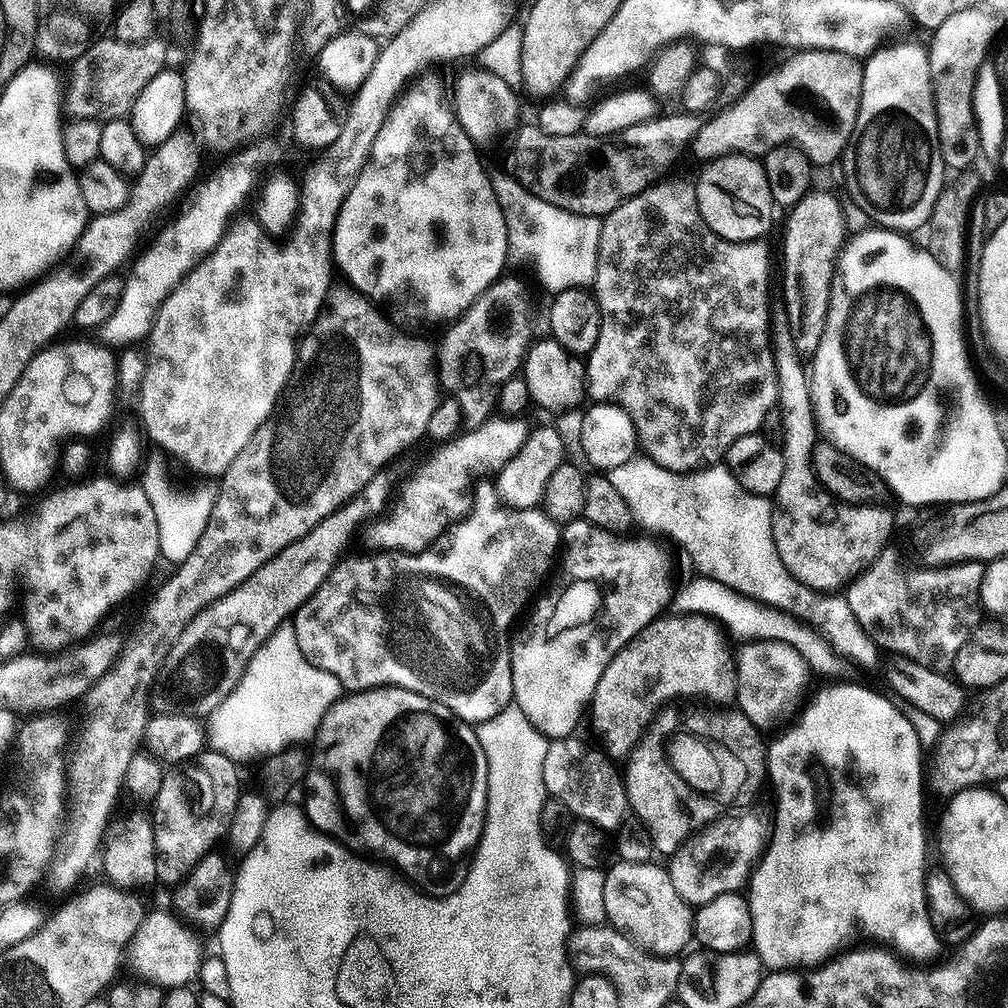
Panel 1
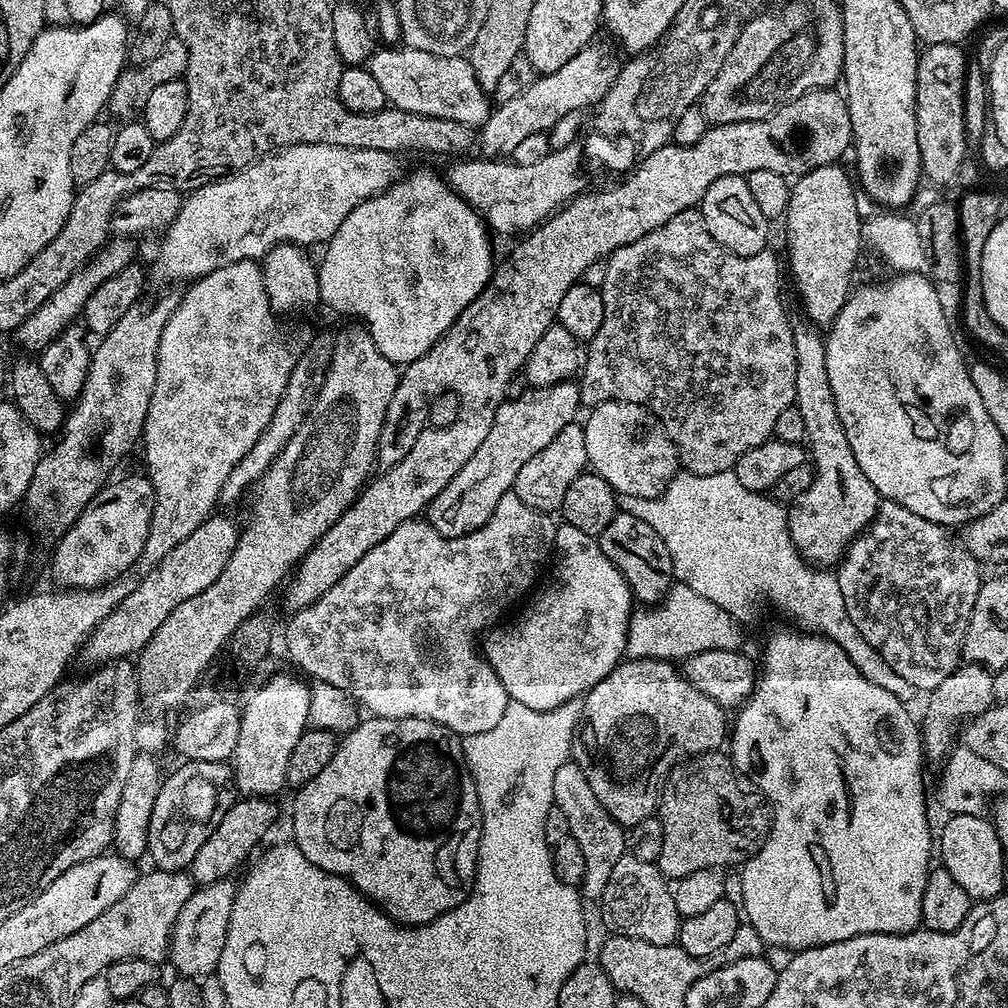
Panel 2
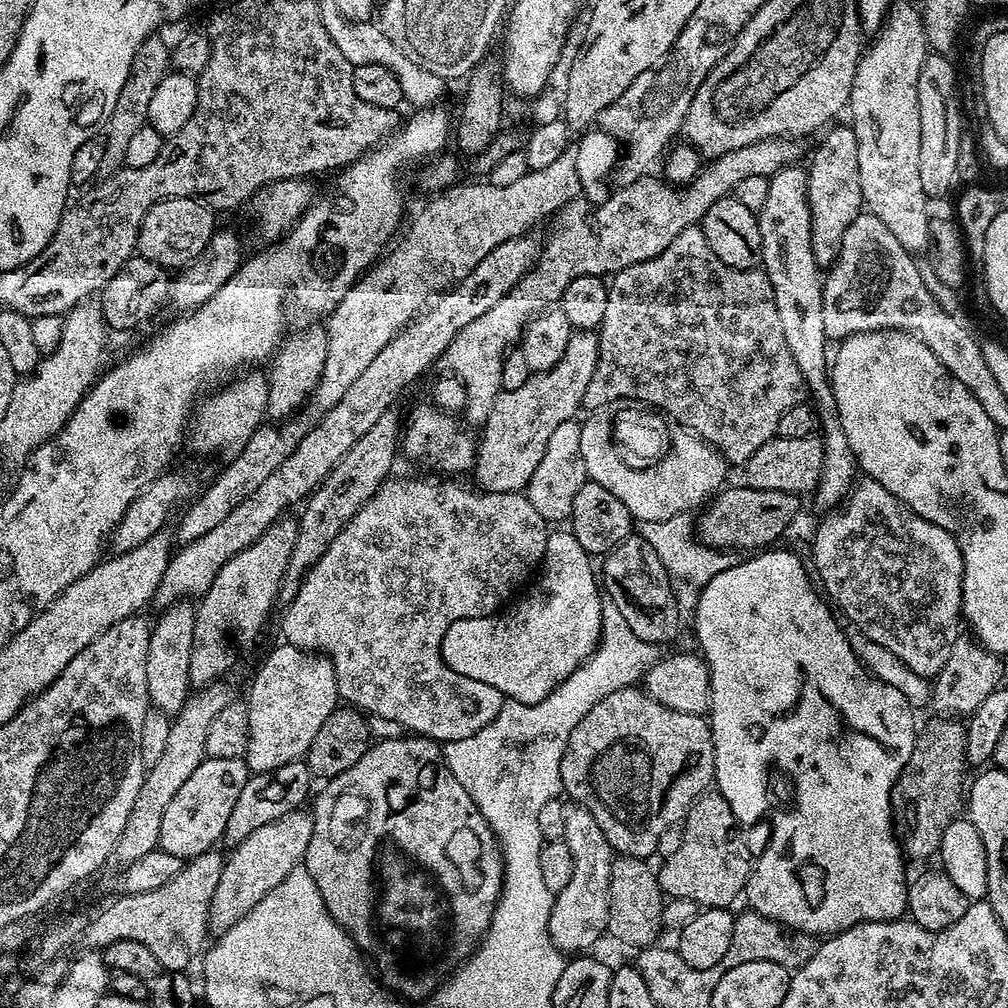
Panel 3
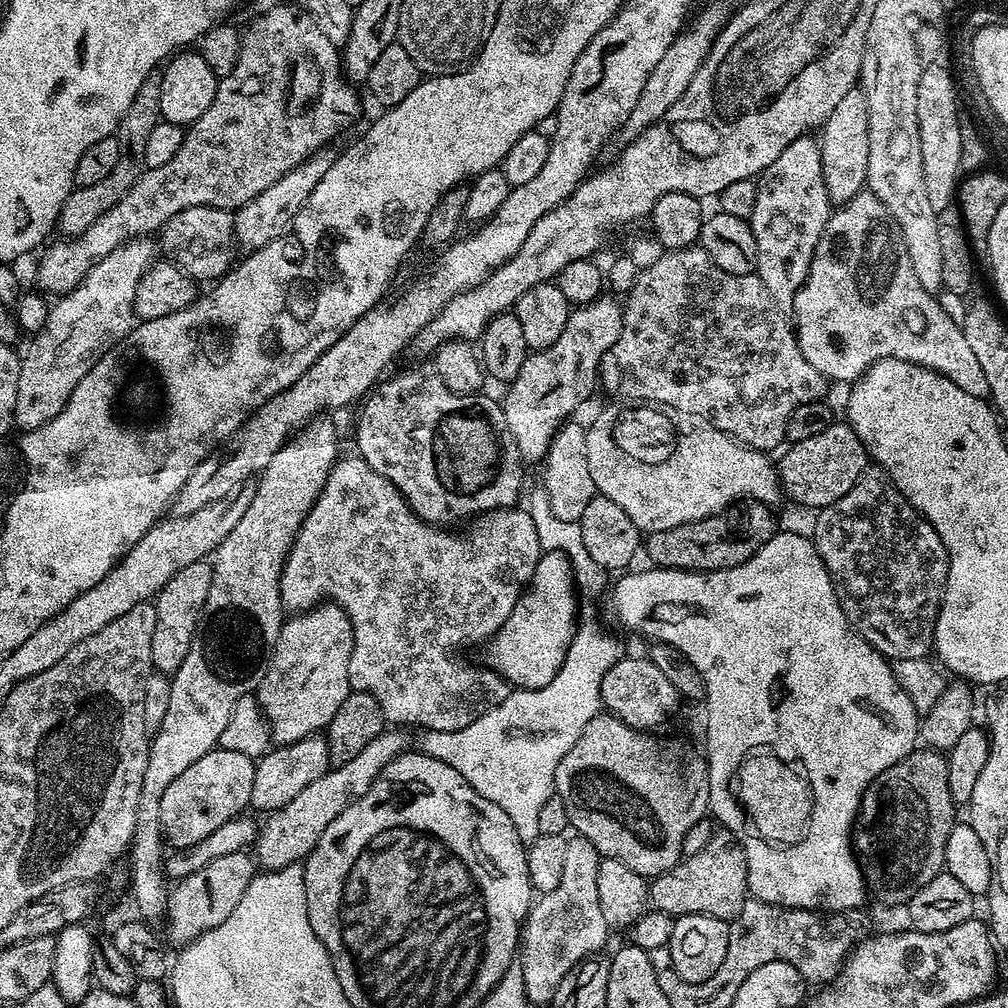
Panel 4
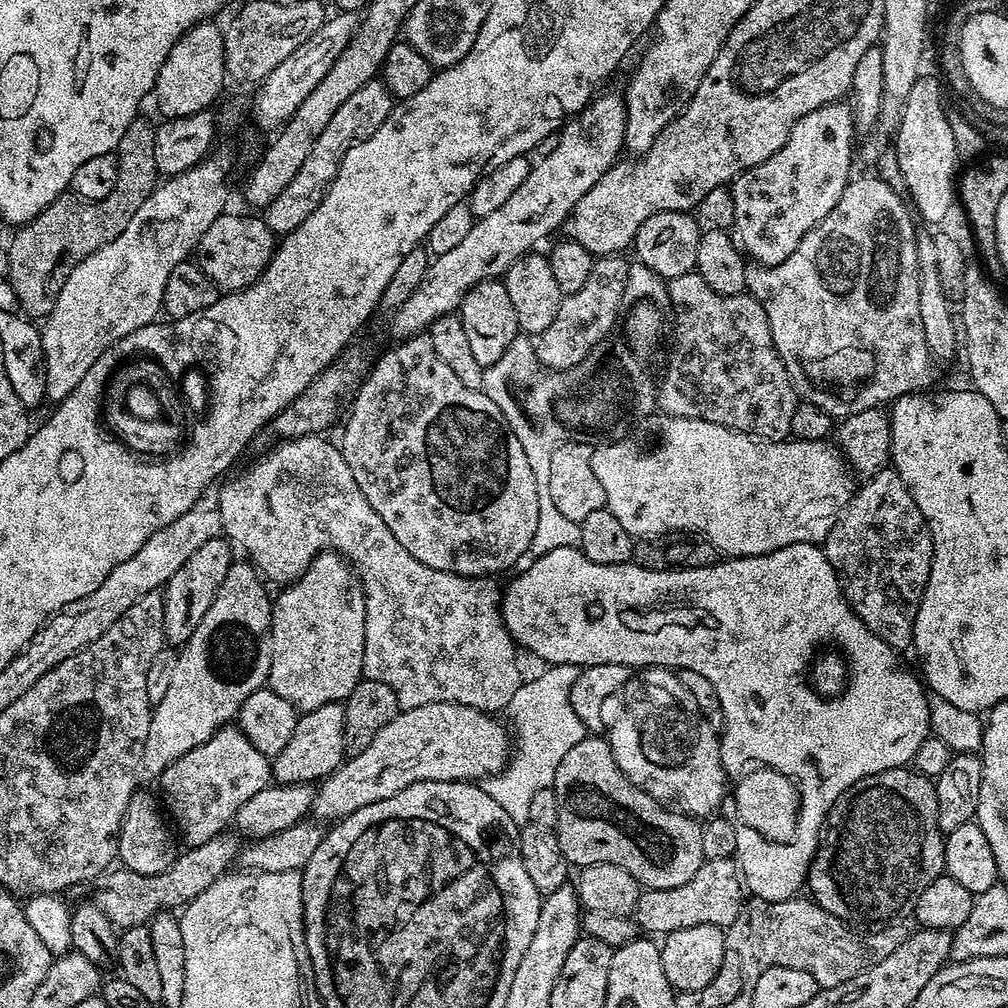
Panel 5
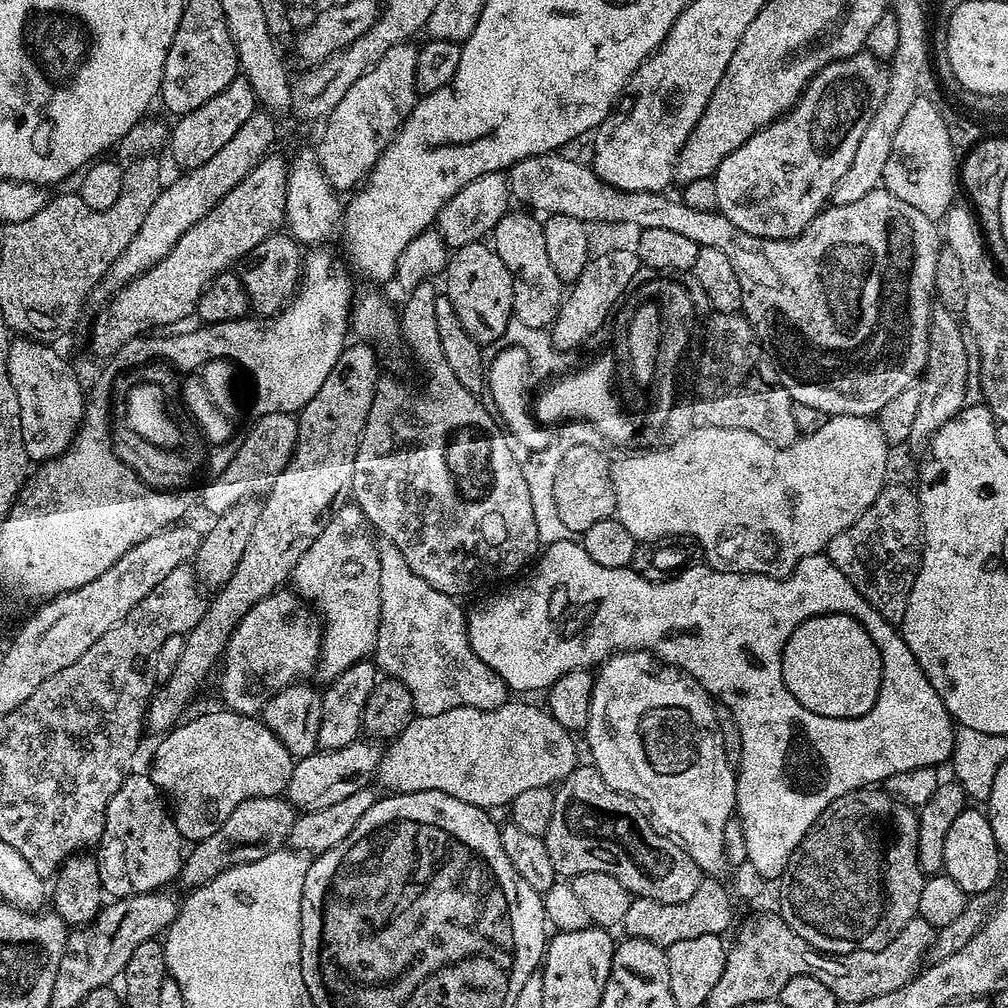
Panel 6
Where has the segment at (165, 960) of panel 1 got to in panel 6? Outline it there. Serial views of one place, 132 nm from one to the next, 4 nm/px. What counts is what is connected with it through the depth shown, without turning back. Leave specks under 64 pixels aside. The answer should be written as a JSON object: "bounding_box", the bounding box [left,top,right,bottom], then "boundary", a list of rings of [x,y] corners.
{"bounding_box":[378,702,578,810],"boundary":[[[509,702],[500,708],[494,710],[478,710],[477,708],[455,708],[454,710],[446,710],[442,714],[430,714],[429,716],[416,716],[410,722],[410,726],[406,726],[406,730],[402,730],[402,734],[398,734],[395,740],[391,741],[383,749],[380,757],[380,771],[378,773],[379,783],[384,783],[389,793],[397,792],[421,792],[422,790],[438,790],[442,794],[450,794],[454,798],[462,798],[462,802],[470,802],[470,806],[478,806],[485,810],[493,810],[492,808],[500,808],[511,805],[514,798],[518,798],[518,794],[522,794],[525,790],[534,790],[535,788],[546,788],[549,786],[559,785],[560,781],[565,780],[573,770],[578,767],[576,760],[576,744],[573,733],[568,732],[562,726],[558,726],[558,722],[554,722],[554,718],[543,707],[540,708],[536,704],[515,704]]]}

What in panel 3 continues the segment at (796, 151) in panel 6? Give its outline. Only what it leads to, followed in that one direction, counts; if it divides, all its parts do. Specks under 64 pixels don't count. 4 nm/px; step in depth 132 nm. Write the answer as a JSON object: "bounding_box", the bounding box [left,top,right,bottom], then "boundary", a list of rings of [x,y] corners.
{"bounding_box":[758,166,858,510],"boundary":[[[789,166],[775,172],[769,179],[770,194],[766,196],[766,206],[758,213],[760,233],[762,234],[763,267],[766,269],[772,289],[776,295],[776,303],[780,305],[782,318],[782,334],[786,334],[786,344],[790,346],[790,354],[794,354],[794,362],[798,362],[798,370],[802,370],[804,382],[814,407],[820,417],[820,428],[824,441],[824,461],[822,474],[814,493],[816,504],[823,510],[835,510],[847,501],[854,485],[858,480],[858,465],[854,454],[850,450],[850,442],[846,438],[846,430],[842,430],[840,415],[836,412],[836,403],[830,383],[830,341],[826,334],[824,321],[824,289],[822,287],[822,268],[816,263],[812,249],[812,211],[808,205],[808,173],[800,166]]]}

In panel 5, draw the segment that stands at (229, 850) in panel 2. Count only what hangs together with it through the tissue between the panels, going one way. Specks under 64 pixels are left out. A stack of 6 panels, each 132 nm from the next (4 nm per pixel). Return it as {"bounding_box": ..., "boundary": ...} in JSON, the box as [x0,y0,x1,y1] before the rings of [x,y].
{"bounding_box":[272,702,346,784],"boundary":[[[337,702],[303,713],[290,734],[290,742],[272,760],[272,780],[278,784],[310,784],[329,776],[346,759],[344,751],[344,705]]]}

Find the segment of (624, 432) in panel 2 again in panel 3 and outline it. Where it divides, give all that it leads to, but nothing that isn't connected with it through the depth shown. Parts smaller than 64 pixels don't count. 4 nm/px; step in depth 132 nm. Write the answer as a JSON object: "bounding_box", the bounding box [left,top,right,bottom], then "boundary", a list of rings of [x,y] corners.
{"bounding_box":[580,410,730,521],"boundary":[[[596,410],[589,416],[592,417],[588,421],[585,419],[580,426],[582,462],[586,462],[588,479],[606,486],[606,490],[610,490],[610,494],[614,494],[614,498],[618,498],[618,502],[622,502],[637,521],[669,520],[687,513],[691,504],[700,504],[704,499],[707,501],[713,494],[721,491],[725,483],[724,475],[730,471],[730,465],[706,441],[692,434],[677,435],[668,448],[664,464],[660,464],[656,472],[628,472],[628,468],[624,468],[624,464],[620,464],[620,460],[616,460],[616,456],[612,456],[608,448],[610,425],[606,411]]]}

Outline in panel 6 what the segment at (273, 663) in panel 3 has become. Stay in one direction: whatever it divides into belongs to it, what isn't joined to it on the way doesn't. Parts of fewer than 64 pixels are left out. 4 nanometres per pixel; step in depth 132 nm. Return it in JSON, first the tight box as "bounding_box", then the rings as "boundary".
{"bounding_box":[290,502,380,682],"boundary":[[[355,502],[343,504],[337,512],[332,513],[326,530],[318,534],[314,546],[310,546],[310,550],[298,558],[298,566],[293,570],[290,580],[293,585],[296,583],[294,588],[300,599],[314,606],[322,617],[324,639],[320,641],[318,676],[324,682],[335,680],[350,670],[350,666],[369,659],[375,653],[380,625],[380,549],[372,525]]]}

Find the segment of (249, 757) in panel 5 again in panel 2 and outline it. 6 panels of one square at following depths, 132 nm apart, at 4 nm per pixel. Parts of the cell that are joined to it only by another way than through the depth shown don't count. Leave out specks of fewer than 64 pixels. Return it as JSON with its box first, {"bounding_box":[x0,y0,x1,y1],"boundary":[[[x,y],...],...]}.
{"bounding_box":[147,760,238,872],"boundary":[[[190,760],[181,765],[172,777],[168,776],[163,781],[157,801],[154,802],[153,813],[149,818],[147,855],[152,856],[153,862],[156,863],[153,865],[161,872],[182,872],[191,869],[194,857],[198,855],[198,850],[202,850],[206,838],[214,834],[226,810],[230,810],[230,806],[238,799],[234,791],[234,773],[227,763]]]}

